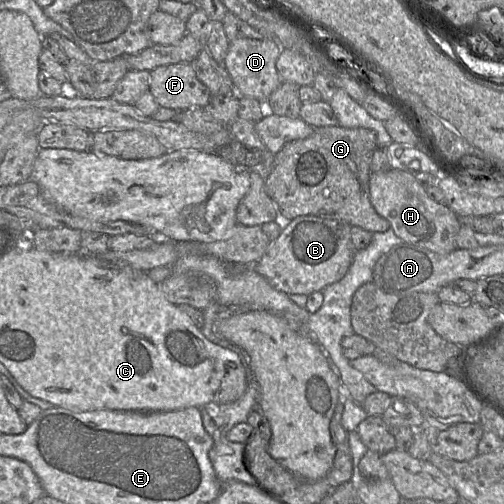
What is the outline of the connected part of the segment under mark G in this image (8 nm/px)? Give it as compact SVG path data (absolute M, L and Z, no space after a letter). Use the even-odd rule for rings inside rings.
M325 126L304 139L286 143L274 155L265 191L287 220L313 215L336 219L370 232L385 232L389 222L373 208L369 196L371 160L377 134L367 128Z

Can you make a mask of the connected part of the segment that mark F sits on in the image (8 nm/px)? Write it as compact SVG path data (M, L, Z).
M191 62L169 64L151 70L148 91L160 107L176 111L203 108L211 98L209 89L199 81Z

